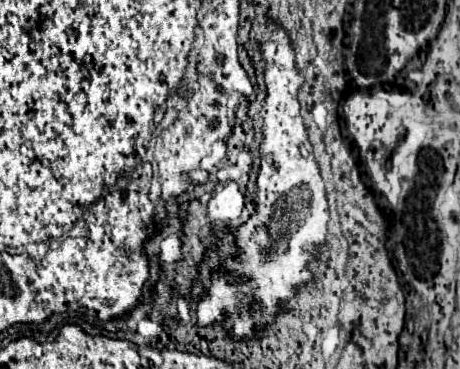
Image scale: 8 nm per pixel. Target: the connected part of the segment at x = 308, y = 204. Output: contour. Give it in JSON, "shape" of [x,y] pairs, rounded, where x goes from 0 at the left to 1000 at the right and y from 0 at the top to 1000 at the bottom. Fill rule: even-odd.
{"shape":[[[583,54],[578,70],[561,81],[557,103],[570,119],[604,119],[600,173],[591,184],[574,179],[583,260],[570,293],[574,385],[565,396],[570,455],[557,509],[557,580],[530,612],[509,623],[513,656],[526,672],[526,699],[491,705],[487,726],[500,737],[500,748],[465,743],[452,797],[430,824],[435,883],[487,867],[487,889],[496,889],[509,916],[552,911],[557,889],[574,894],[604,846],[604,818],[635,808],[643,775],[674,759],[674,737],[665,726],[678,705],[674,672],[709,650],[713,607],[713,547],[704,526],[704,499],[665,369],[648,282],[648,238],[661,211],[639,184],[639,141],[626,92]],[[513,743],[535,748],[535,770],[504,770]],[[548,813],[561,813],[561,824],[574,829],[574,851],[539,846],[539,824]]]}

